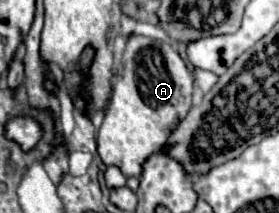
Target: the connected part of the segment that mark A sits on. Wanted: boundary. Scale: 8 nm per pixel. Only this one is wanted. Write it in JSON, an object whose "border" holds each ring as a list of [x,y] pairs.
{"border":[[[130,36],[126,42],[126,50],[122,60],[116,68],[116,82],[112,100],[106,112],[106,118],[98,130],[98,154],[106,166],[118,166],[124,176],[140,176],[142,162],[152,154],[160,152],[166,144],[172,130],[186,118],[192,106],[192,92],[194,92],[194,78],[186,68],[184,60],[172,50],[168,42],[152,40],[146,36]]]}

